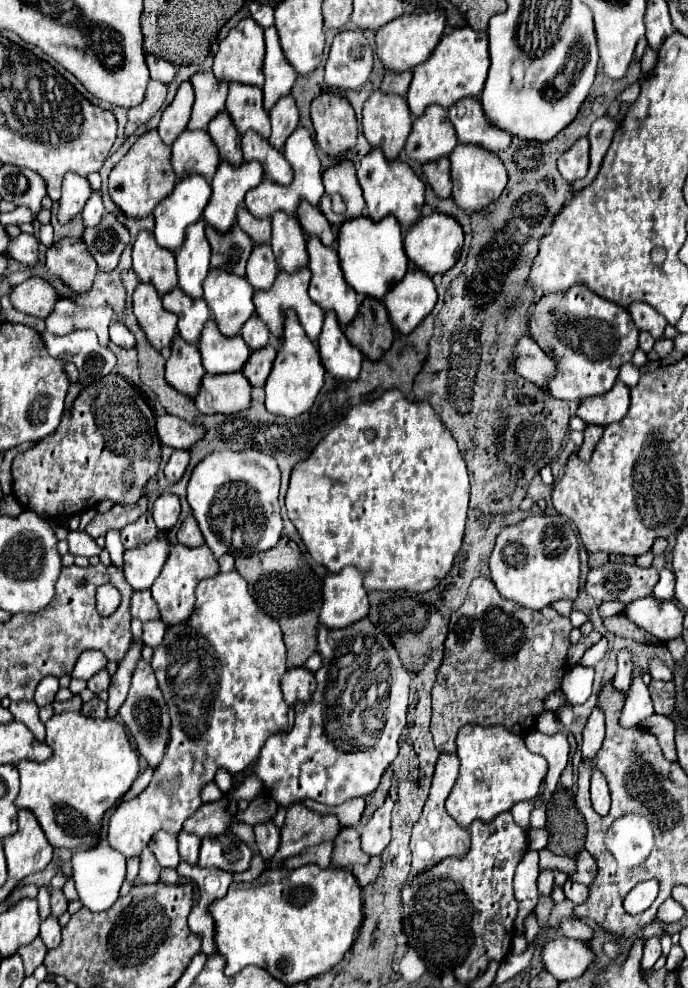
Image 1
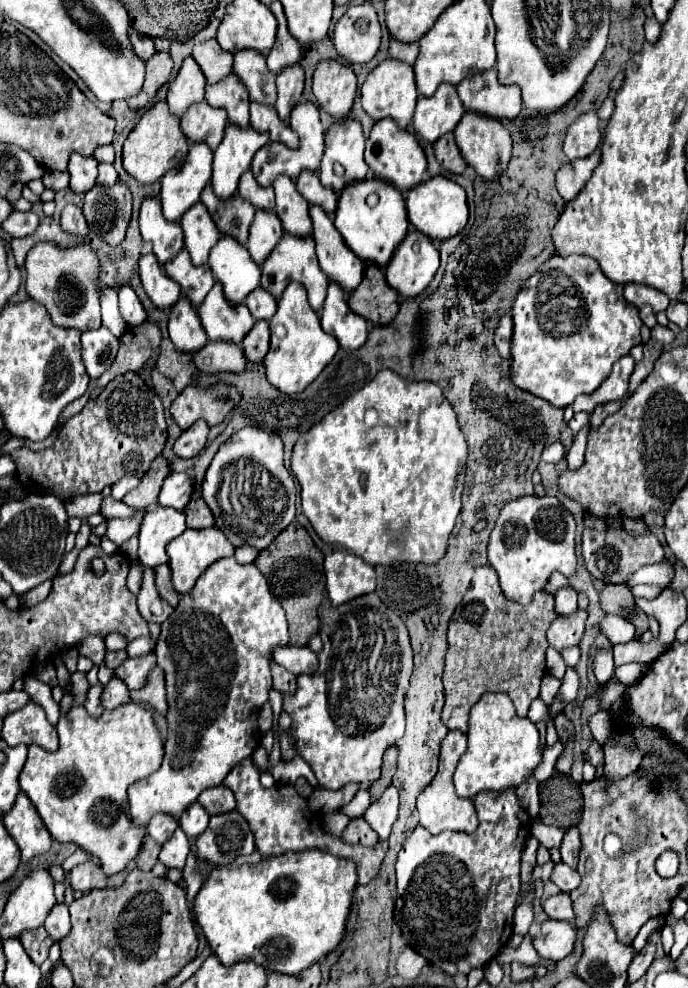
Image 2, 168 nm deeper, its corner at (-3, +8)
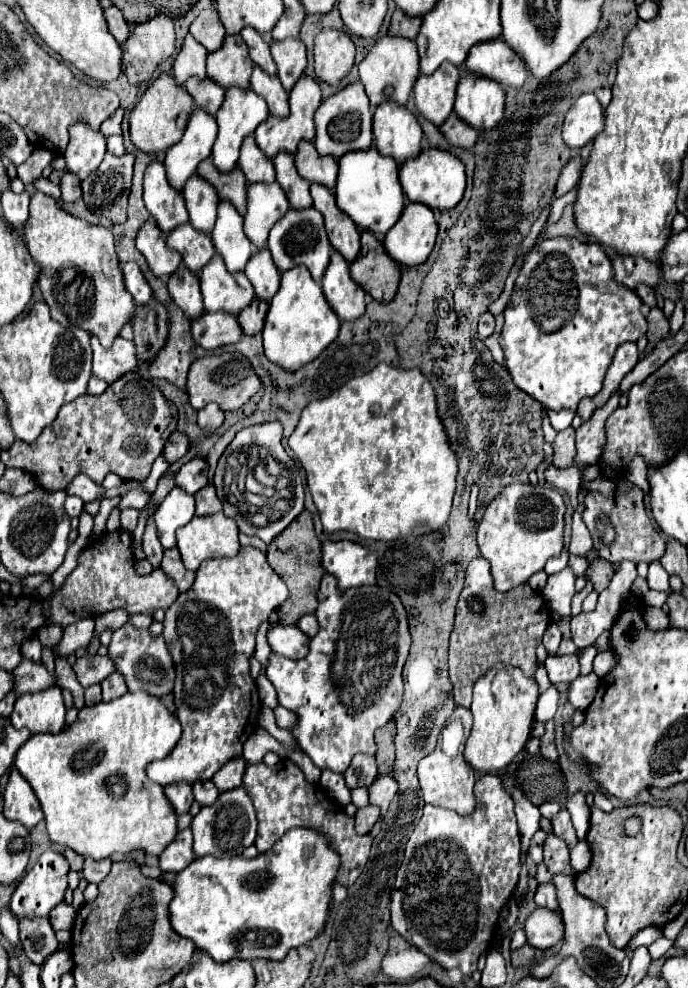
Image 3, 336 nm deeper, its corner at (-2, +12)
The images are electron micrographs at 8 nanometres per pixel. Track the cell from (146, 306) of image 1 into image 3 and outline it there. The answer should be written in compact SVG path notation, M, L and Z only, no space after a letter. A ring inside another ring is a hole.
M146 220L140 226L136 236L136 248L146 256L152 272L160 278L170 276L182 262L182 256L166 246L166 236L154 220Z

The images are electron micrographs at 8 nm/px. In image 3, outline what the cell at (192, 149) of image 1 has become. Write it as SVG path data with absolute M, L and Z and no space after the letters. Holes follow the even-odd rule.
M188 78L184 82L184 88L190 92L194 98L194 106L206 108L210 114L216 114L222 100L224 100L224 88L218 86L214 80L206 78Z

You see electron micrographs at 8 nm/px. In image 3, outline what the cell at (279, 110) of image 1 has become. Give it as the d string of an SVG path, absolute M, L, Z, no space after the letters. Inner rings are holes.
M300 38L270 40L270 50L278 66L278 78L286 90L292 90L296 80L304 74L306 68L306 46Z

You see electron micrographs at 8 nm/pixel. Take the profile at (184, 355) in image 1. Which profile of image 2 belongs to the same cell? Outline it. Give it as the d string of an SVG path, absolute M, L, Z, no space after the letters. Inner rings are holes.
M179 298L175 308L171 308L169 318L169 338L175 346L175 350L185 354L195 354L207 344L207 334L203 332L203 326L199 324L199 316L191 304Z

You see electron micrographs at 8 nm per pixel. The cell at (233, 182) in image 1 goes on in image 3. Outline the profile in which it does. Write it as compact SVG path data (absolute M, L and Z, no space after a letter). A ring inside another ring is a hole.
M238 86L226 88L224 102L222 102L222 106L220 106L218 114L216 114L216 120L218 120L218 136L216 136L216 142L214 142L214 148L212 148L212 160L214 160L214 164L216 164L218 170L230 172L236 166L244 136L252 134L256 130L256 126L260 122L264 122L266 118L268 118L266 100L262 100L262 96L258 96L252 88L246 88L246 90L244 88L238 88Z

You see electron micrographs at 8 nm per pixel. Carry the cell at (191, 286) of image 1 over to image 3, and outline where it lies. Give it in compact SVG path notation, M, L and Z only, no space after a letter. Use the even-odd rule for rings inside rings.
M194 174L184 188L186 208L190 214L190 224L198 230L212 230L216 220L216 204L218 204L218 192L210 182L206 182L202 176Z

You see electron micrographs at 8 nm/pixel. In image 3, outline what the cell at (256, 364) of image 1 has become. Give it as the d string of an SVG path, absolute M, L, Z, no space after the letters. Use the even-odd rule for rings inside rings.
M252 300L242 312L238 312L238 324L242 326L244 334L258 334L262 330L264 318L268 312L268 302L266 300Z

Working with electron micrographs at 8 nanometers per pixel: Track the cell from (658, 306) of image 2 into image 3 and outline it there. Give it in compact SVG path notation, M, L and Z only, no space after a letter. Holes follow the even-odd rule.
M614 256L614 280L618 284L624 284L628 288L636 288L640 282L656 288L656 282L660 278L660 268L652 260L634 258L634 256Z

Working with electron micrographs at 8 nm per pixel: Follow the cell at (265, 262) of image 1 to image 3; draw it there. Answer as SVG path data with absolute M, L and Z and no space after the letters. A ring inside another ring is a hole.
M276 182L248 184L246 202L248 208L244 214L244 232L256 248L262 248L266 246L270 228L282 214L286 214L290 202L286 198L286 192Z

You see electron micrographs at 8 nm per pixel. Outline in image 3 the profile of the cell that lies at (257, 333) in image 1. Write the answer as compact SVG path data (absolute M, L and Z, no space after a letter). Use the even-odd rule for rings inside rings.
M268 246L256 250L248 264L244 274L250 278L250 282L254 284L256 290L256 298L260 300L270 300L274 296L274 292L278 292L278 284L280 284L280 270L276 268Z

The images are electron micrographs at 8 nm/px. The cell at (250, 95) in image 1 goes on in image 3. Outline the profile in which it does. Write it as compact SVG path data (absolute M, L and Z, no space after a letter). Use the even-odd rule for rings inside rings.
M242 28L242 38L244 38L244 42L248 44L248 48L250 48L250 58L254 60L254 64L258 64L262 70L266 70L266 72L272 72L272 74L276 74L276 64L274 64L274 60L272 60L272 56L270 56L270 46L268 46L268 42L258 34L258 32L254 32L254 28Z

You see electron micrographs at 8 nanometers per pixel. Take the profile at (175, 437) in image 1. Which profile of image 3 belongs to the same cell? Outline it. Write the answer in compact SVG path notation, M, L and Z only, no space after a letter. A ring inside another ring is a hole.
M224 352L224 354L216 354L216 356L204 356L204 358L198 358L190 364L188 396L190 396L192 408L196 408L196 410L206 406L208 402L220 404L220 408L224 412L238 410L246 400L250 400L260 390L260 386L262 386L262 382L258 378L258 374L254 372L252 364L238 352Z

